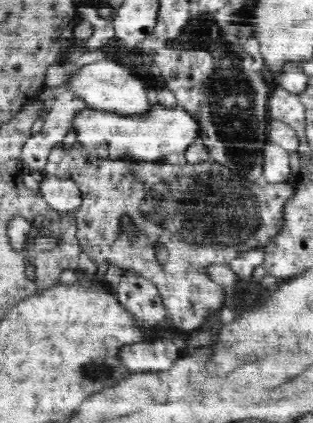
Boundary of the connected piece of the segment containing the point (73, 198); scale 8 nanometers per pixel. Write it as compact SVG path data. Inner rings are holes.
M43 174L39 189L47 203L58 212L73 213L81 205L82 197L74 181Z

